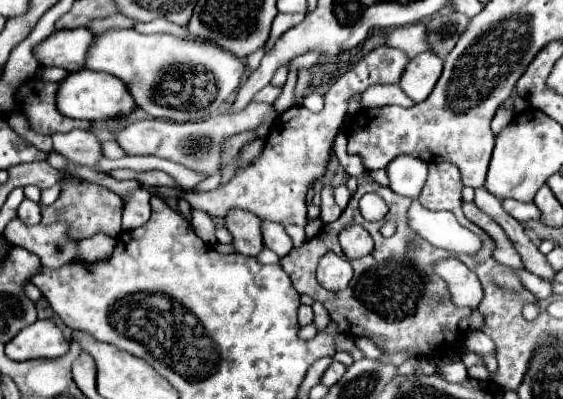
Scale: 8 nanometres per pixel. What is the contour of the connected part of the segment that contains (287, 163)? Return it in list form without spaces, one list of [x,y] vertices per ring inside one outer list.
[[[378,47],[370,51],[360,63],[346,71],[326,93],[326,103],[320,113],[312,113],[306,107],[290,107],[274,123],[264,141],[262,153],[246,167],[240,167],[236,175],[222,187],[208,193],[184,193],[194,209],[202,209],[212,217],[226,217],[232,209],[244,209],[258,215],[262,221],[280,223],[292,237],[294,247],[306,241],[306,193],[310,185],[326,173],[332,143],[348,115],[348,101],[362,95],[372,85],[394,85],[400,81],[406,69],[408,55],[394,47]]]

